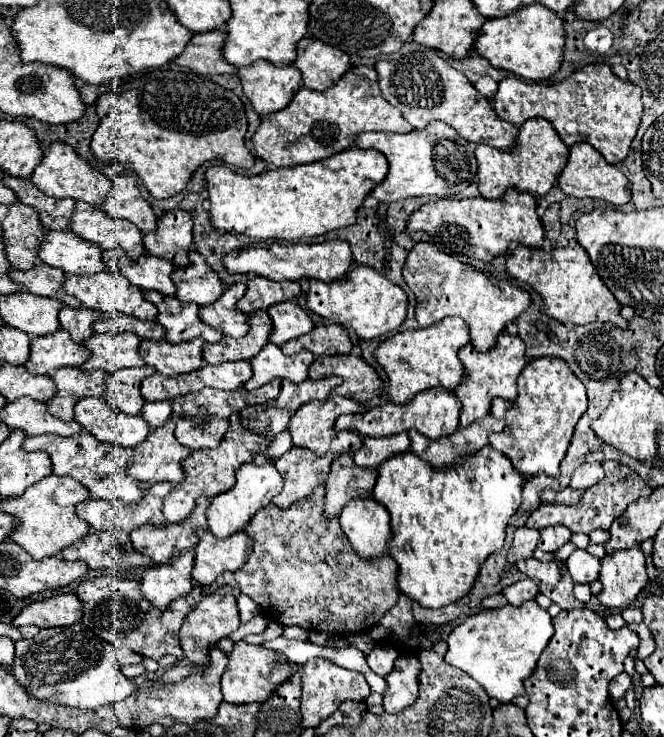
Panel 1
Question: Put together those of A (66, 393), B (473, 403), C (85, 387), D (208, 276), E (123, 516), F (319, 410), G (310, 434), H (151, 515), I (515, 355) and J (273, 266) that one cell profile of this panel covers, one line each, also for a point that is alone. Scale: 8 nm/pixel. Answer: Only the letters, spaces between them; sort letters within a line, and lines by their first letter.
A C
B I
D
E H
F G
J

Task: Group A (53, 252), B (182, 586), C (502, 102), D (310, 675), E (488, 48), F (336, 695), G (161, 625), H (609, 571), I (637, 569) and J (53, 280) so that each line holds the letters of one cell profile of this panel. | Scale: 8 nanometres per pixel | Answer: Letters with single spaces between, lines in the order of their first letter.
A
B
C
D F
E
G
H I
J

